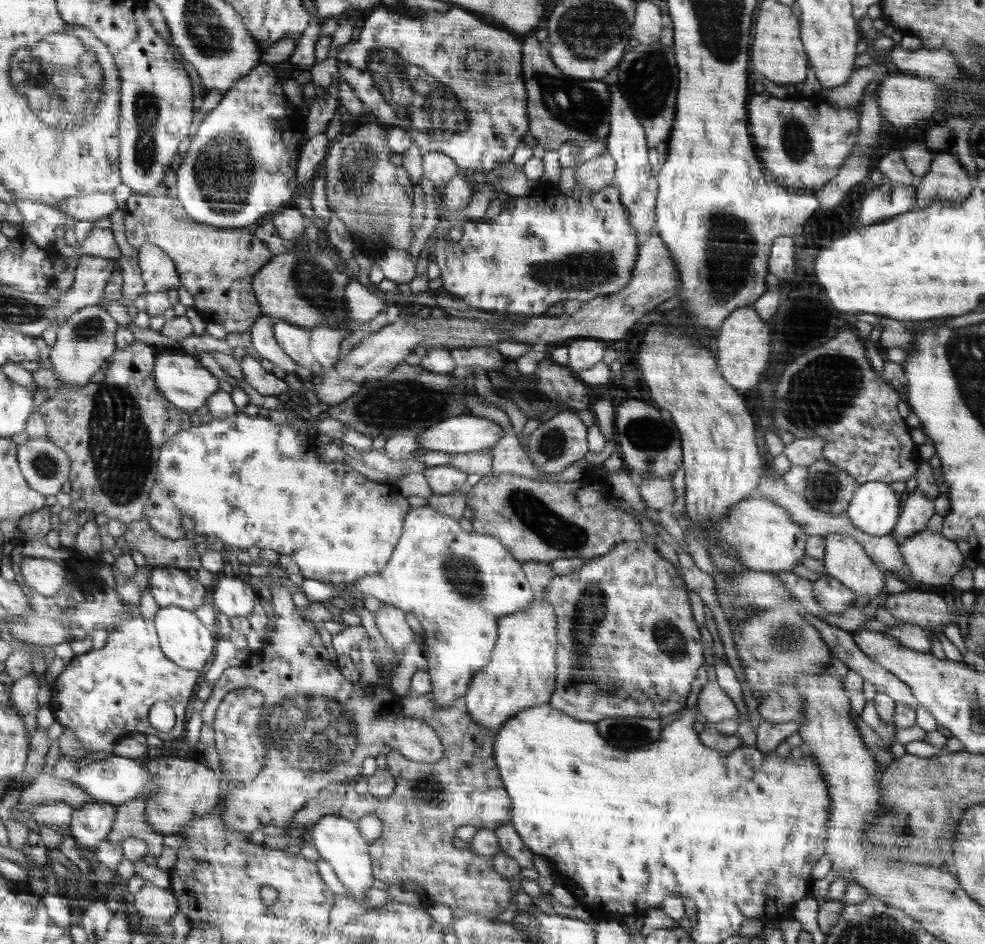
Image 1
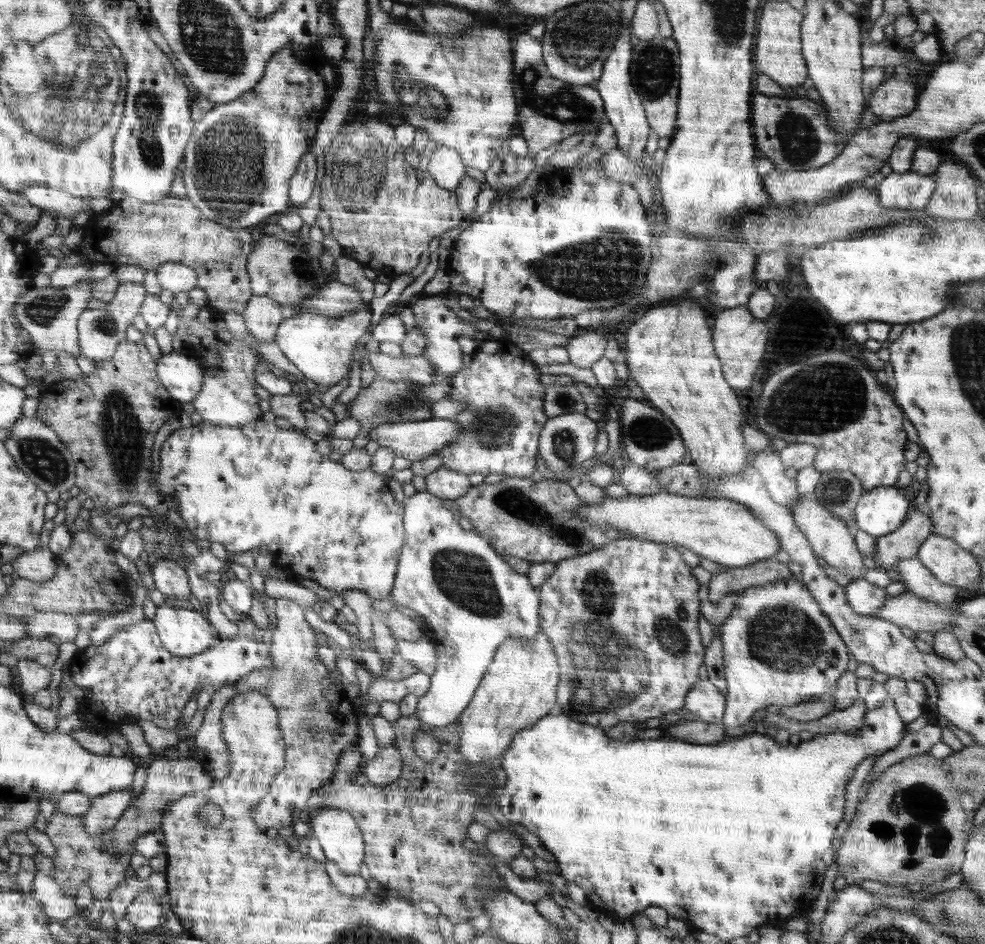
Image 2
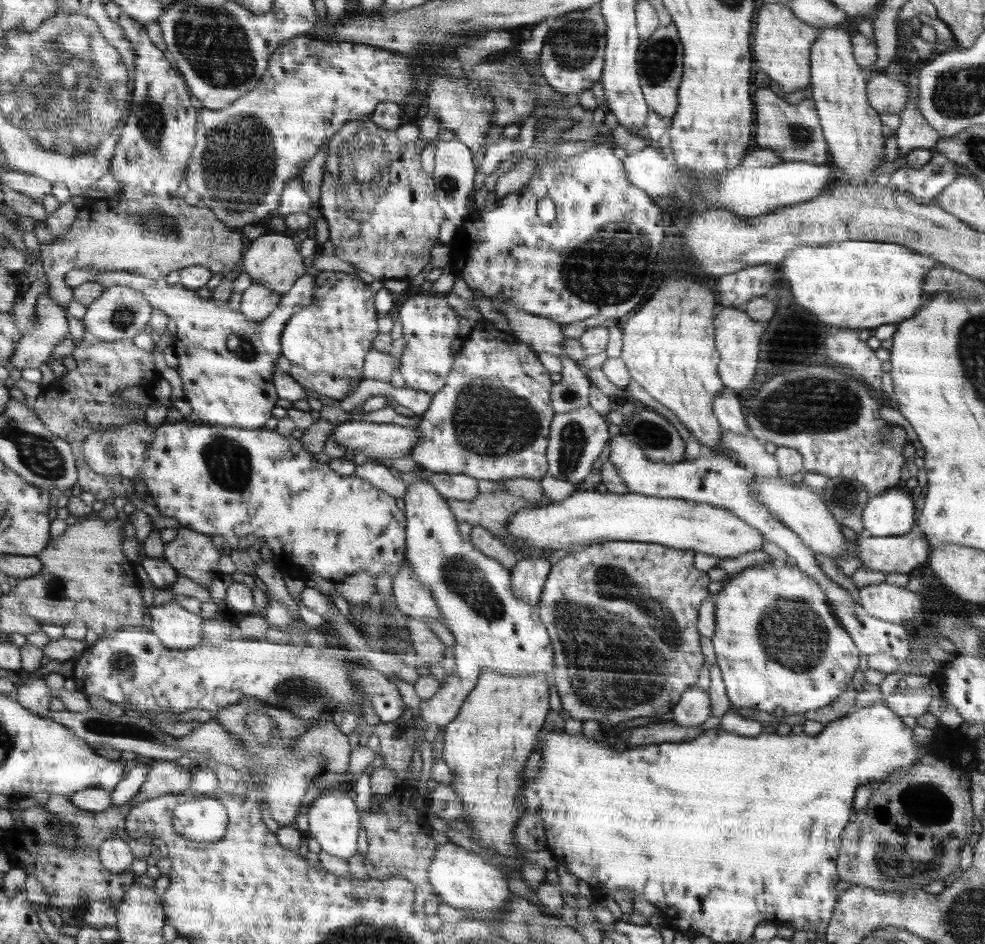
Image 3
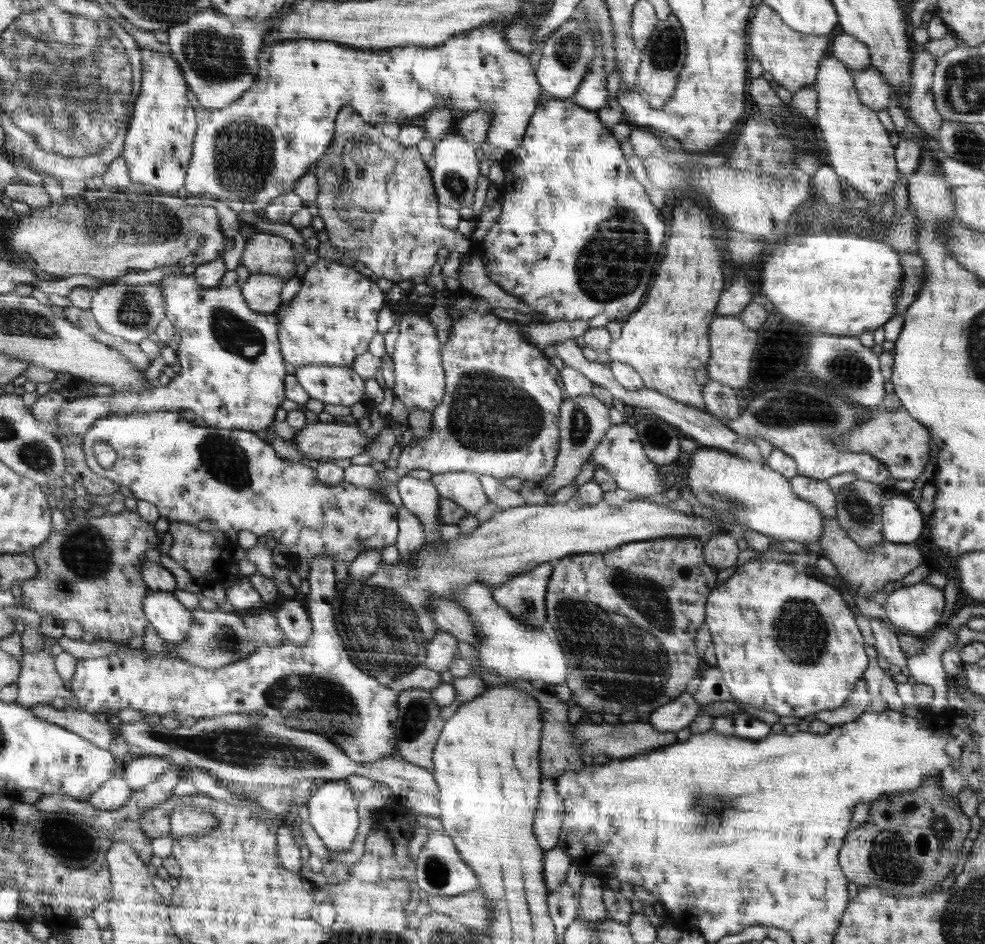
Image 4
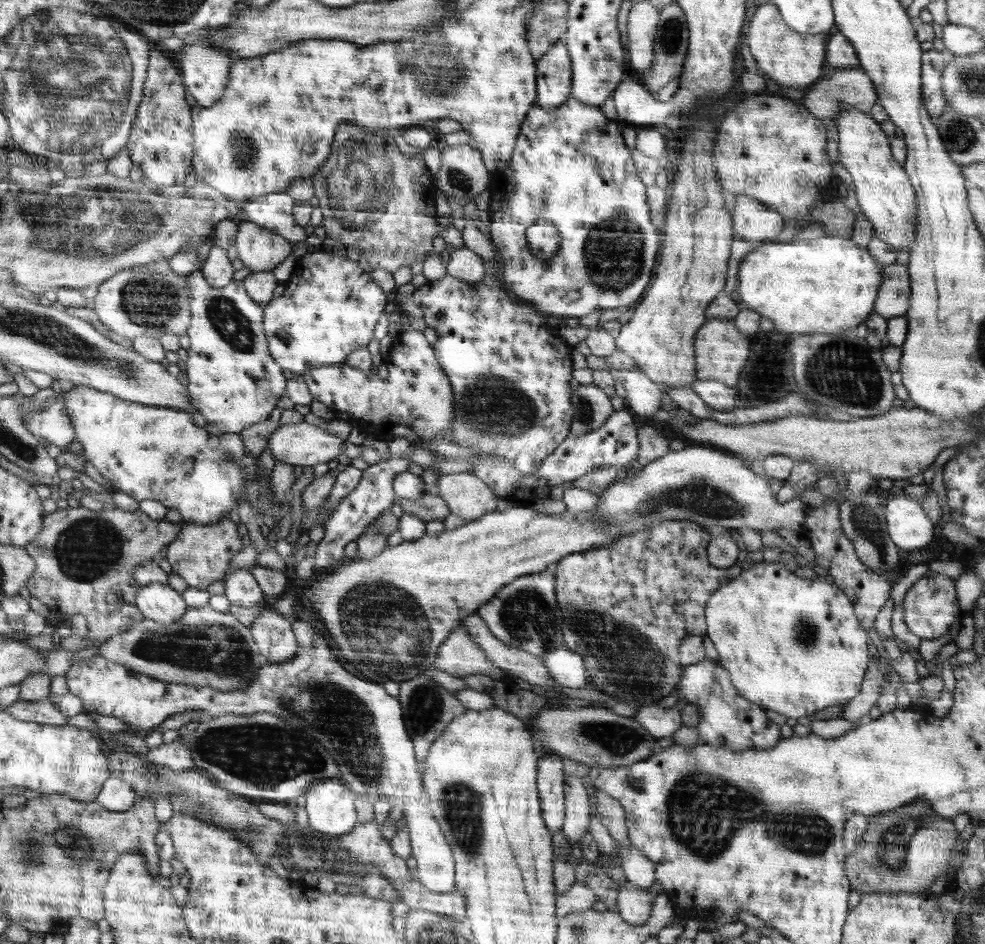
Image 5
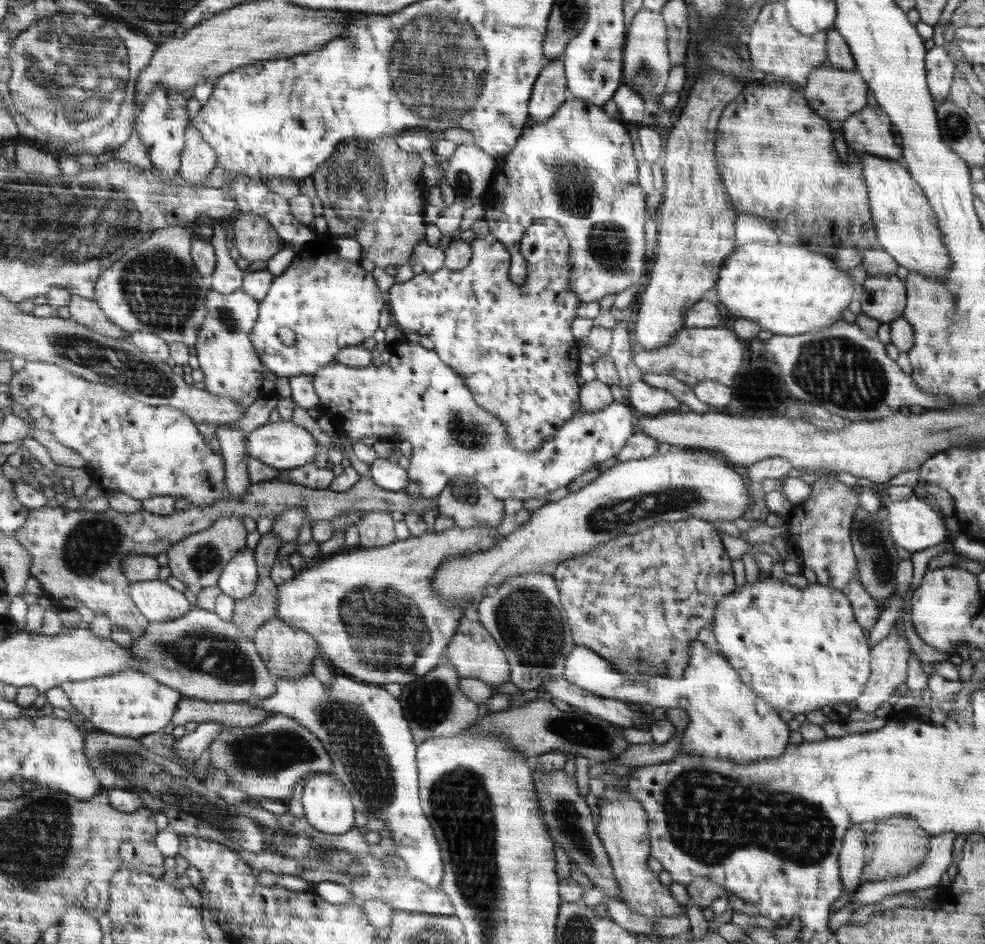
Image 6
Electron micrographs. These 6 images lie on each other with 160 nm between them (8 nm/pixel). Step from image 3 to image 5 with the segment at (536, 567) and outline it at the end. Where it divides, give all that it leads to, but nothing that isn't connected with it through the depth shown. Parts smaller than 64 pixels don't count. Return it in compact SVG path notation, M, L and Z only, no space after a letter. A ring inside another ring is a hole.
M550 570L514 579L476 613L498 640L538 658L547 650L567 646L561 630L563 614L555 595L555 574Z

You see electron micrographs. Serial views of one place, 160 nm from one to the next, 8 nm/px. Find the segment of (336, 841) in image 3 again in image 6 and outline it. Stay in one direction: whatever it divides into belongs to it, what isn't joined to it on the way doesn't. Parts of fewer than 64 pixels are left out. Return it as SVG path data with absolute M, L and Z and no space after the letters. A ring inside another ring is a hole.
M320 773L303 783L300 800L310 828L333 835L343 835L352 828L356 810L342 783L328 773Z

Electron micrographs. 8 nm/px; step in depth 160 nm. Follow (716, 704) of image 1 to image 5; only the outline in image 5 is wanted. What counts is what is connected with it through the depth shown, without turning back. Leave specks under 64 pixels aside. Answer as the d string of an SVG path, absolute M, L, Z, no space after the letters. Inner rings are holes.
M681 704L666 709L658 705L638 707L633 720L638 725L642 725L656 739L672 737L672 734L682 727L681 707Z

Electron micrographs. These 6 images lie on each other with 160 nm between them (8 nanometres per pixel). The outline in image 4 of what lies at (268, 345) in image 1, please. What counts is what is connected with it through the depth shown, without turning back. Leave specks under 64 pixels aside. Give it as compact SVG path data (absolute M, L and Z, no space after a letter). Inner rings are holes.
M250 275L242 286L247 304L257 313L274 313L283 303L280 293L286 280L274 275Z

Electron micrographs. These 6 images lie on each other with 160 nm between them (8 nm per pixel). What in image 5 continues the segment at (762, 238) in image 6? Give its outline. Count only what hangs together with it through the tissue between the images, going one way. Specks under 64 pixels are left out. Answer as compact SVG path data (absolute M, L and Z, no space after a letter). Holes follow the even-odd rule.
M731 197L736 234L747 243L769 242L784 230L785 221L780 213L750 197Z

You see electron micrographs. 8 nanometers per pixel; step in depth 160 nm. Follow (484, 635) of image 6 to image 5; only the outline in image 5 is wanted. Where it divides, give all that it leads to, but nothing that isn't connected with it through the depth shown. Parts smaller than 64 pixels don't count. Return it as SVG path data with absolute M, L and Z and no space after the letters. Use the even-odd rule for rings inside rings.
M460 626L441 645L432 668L455 677L486 675L491 679L504 679L504 669L492 664L482 647Z

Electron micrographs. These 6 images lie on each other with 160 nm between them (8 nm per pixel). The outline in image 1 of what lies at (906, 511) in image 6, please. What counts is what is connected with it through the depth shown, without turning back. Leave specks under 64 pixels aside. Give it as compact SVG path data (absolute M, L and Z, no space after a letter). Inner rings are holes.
M876 480L859 485L846 514L856 528L884 536L895 530L900 504L890 484Z

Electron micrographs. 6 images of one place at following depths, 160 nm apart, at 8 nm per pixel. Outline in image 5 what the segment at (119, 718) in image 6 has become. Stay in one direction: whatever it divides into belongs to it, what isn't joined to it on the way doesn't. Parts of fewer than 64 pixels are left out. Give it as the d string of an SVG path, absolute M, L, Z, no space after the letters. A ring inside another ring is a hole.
M315 631L312 650L301 649L286 663L266 662L242 691L222 692L212 687L156 680L98 654L72 664L66 677L68 690L82 701L86 713L123 719L133 733L138 728L154 728L172 714L186 711L200 712L207 719L228 714L272 712L319 741L334 757L339 765L340 779L352 792L373 798L372 805L380 794L390 801L396 800L404 812L404 829L410 838L419 883L432 892L455 890L454 853L439 822L423 807L421 764L415 757L412 740L406 734L400 702L386 694L380 684L370 684L347 672L318 632Z

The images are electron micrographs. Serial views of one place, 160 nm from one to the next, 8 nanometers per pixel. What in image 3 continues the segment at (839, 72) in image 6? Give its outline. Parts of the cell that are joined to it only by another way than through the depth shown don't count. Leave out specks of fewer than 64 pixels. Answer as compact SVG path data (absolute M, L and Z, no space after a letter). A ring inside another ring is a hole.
M885 73L868 79L868 100L878 112L900 114L907 106L908 97L904 79L896 82L886 78Z

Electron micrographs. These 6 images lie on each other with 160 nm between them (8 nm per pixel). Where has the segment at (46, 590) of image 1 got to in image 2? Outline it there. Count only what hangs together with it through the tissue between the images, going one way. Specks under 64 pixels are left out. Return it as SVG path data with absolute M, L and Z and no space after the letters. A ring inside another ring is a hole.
M48 548L23 553L11 562L20 579L46 582L53 579L56 572L55 554Z

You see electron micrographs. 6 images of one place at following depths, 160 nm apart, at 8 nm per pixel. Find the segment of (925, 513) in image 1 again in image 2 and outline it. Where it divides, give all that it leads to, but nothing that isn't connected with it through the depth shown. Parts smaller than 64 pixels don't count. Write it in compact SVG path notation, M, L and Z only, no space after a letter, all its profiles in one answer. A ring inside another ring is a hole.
M913 508L902 527L890 535L877 537L873 560L882 569L894 569L901 558L916 557L932 532L931 517Z

